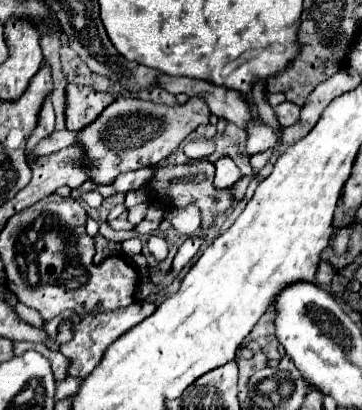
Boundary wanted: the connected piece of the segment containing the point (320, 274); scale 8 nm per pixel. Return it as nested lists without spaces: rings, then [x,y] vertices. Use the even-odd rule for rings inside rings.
[[[322,262],[322,264],[318,266],[318,272],[316,272],[314,280],[316,280],[318,284],[330,284],[330,280],[334,278],[334,274],[336,274],[336,270],[334,270],[328,262]]]

